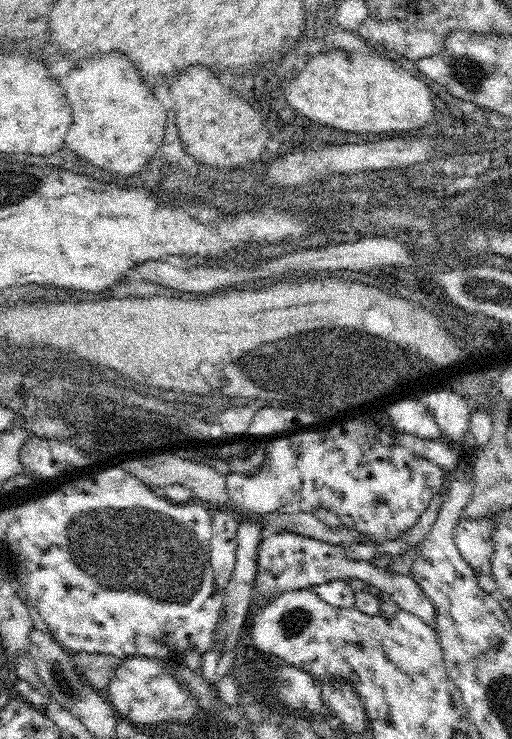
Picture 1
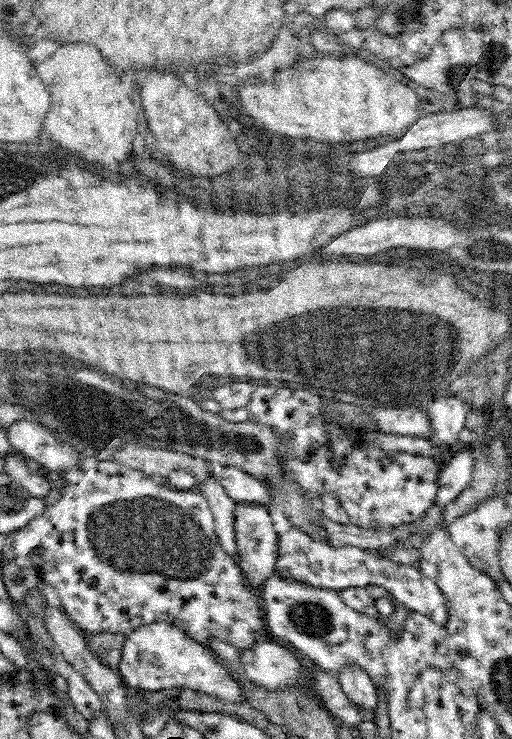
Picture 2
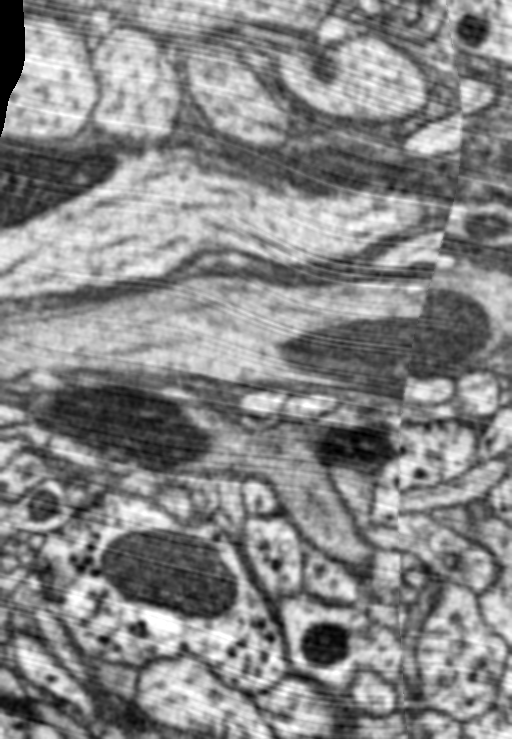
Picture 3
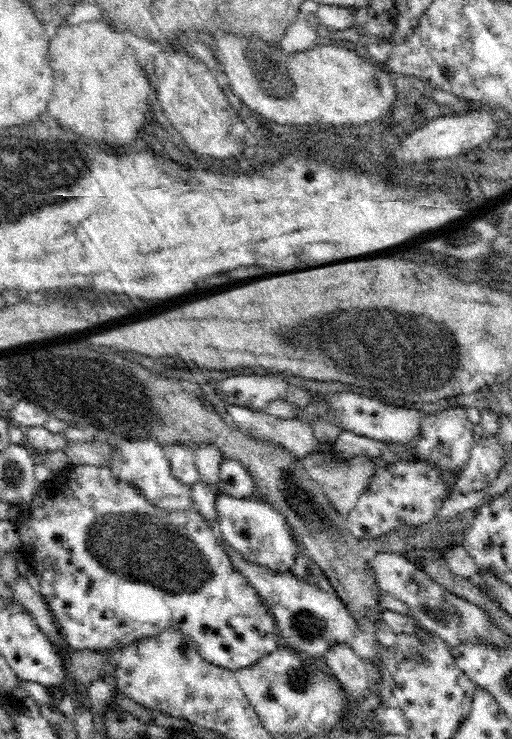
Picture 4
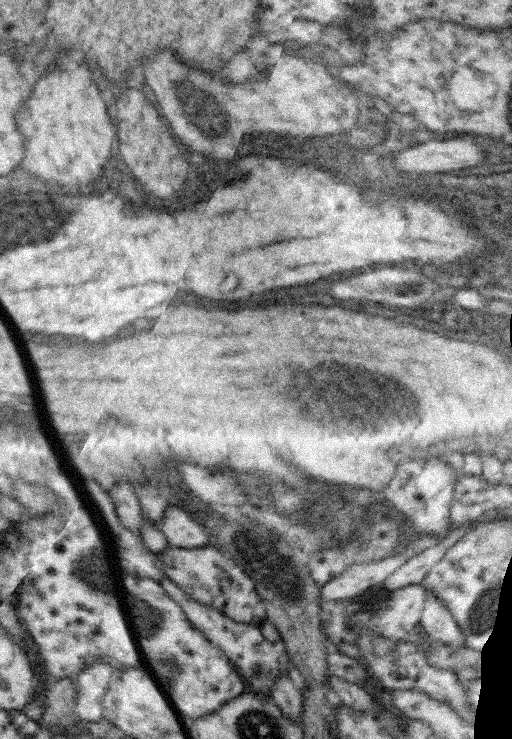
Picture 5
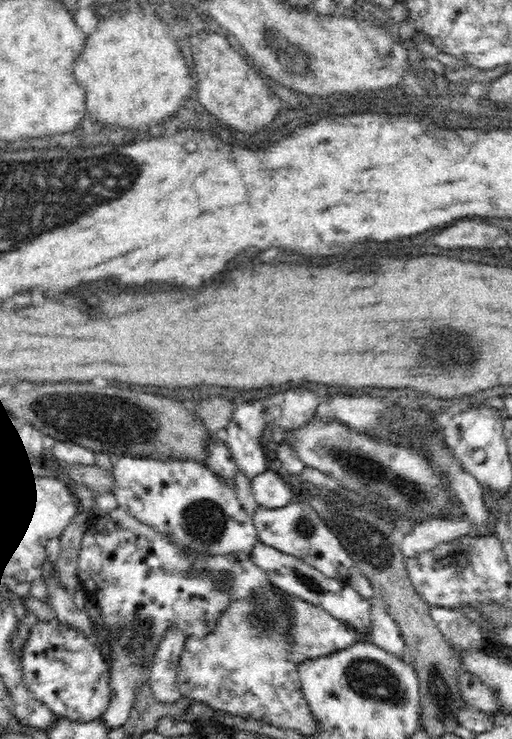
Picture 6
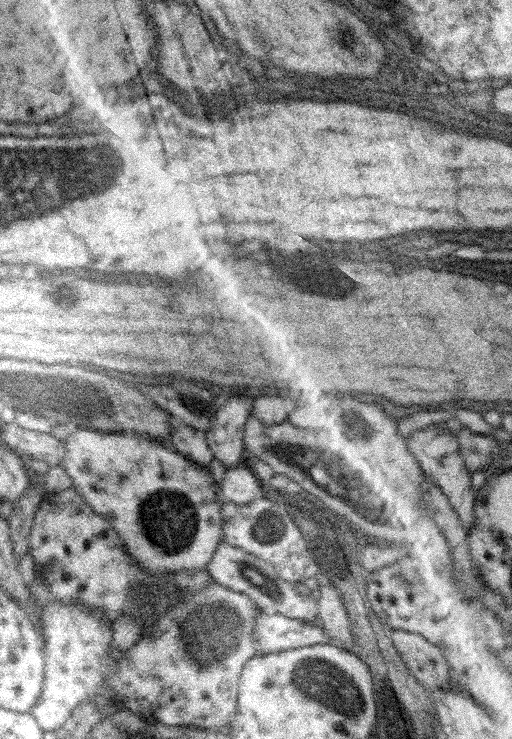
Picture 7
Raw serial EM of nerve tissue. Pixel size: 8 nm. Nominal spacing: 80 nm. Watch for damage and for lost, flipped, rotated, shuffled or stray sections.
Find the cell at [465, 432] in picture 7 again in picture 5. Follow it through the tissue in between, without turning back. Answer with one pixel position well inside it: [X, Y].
[472, 498]

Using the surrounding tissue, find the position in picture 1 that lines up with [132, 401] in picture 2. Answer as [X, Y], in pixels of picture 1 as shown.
[154, 409]

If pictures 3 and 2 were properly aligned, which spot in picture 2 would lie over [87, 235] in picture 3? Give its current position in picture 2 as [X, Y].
[51, 226]

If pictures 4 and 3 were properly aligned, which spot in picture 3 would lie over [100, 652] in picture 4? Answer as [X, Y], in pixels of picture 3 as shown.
[112, 663]

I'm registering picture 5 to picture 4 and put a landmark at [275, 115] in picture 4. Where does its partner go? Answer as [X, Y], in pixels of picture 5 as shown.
[215, 157]

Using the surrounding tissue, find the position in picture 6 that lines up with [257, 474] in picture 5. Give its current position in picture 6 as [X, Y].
[327, 439]

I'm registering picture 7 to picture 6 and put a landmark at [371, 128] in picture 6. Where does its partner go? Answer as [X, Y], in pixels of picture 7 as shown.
[341, 123]

